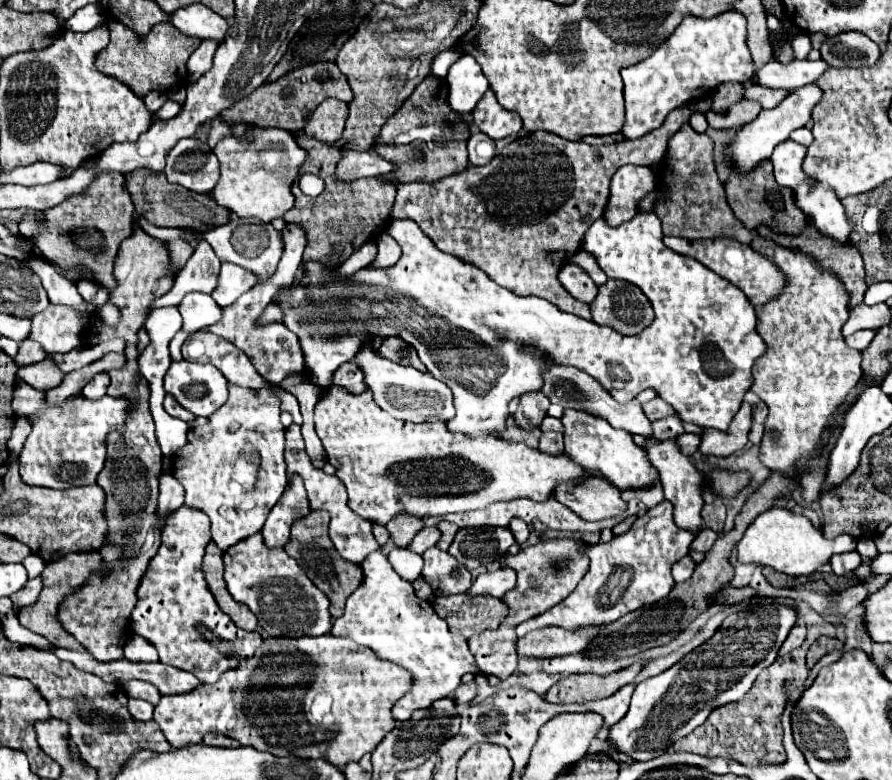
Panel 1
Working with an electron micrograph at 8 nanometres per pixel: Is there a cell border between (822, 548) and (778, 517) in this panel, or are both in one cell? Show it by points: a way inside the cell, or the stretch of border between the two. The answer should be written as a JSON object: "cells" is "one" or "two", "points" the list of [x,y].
{"cells":"one","points":[[798,537]]}

